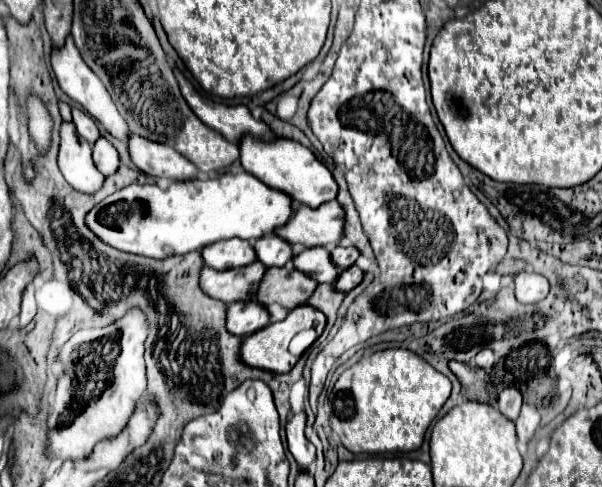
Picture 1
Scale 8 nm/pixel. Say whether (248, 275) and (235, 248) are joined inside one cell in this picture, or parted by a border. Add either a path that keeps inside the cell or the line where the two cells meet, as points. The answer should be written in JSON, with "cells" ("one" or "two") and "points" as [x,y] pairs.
{"cells":"two","points":[[206,267],[214,268],[215,270],[225,271],[231,268],[242,268],[244,265],[249,265],[253,262],[258,261]]}

